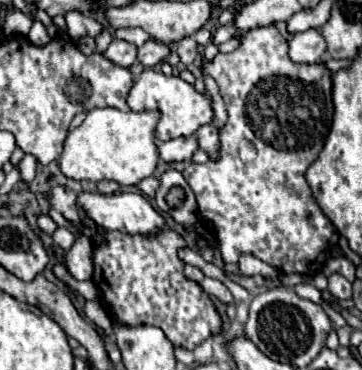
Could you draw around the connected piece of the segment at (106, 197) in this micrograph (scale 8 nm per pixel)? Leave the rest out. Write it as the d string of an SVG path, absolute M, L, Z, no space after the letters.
M80 192L78 206L84 210L98 226L106 230L118 230L126 234L144 234L154 236L166 228L164 216L150 204L140 192L116 192L116 194L98 194L98 192Z

